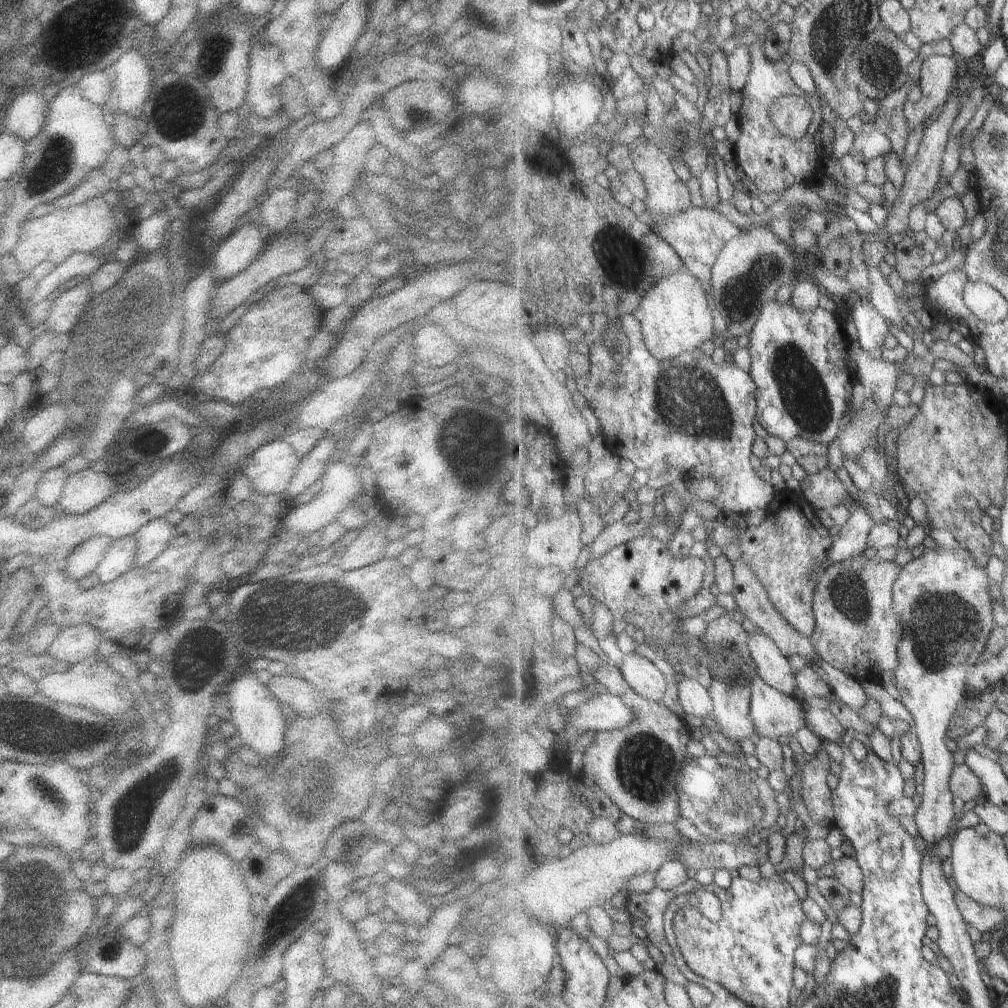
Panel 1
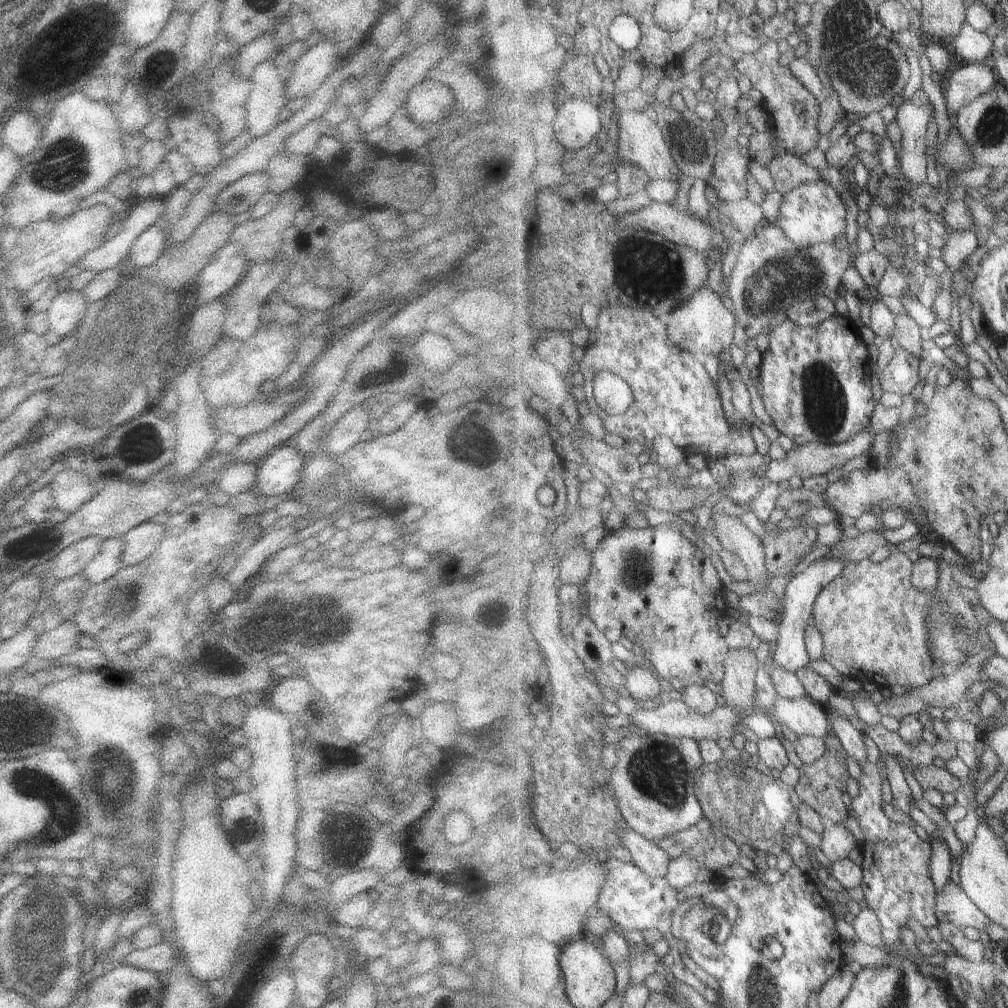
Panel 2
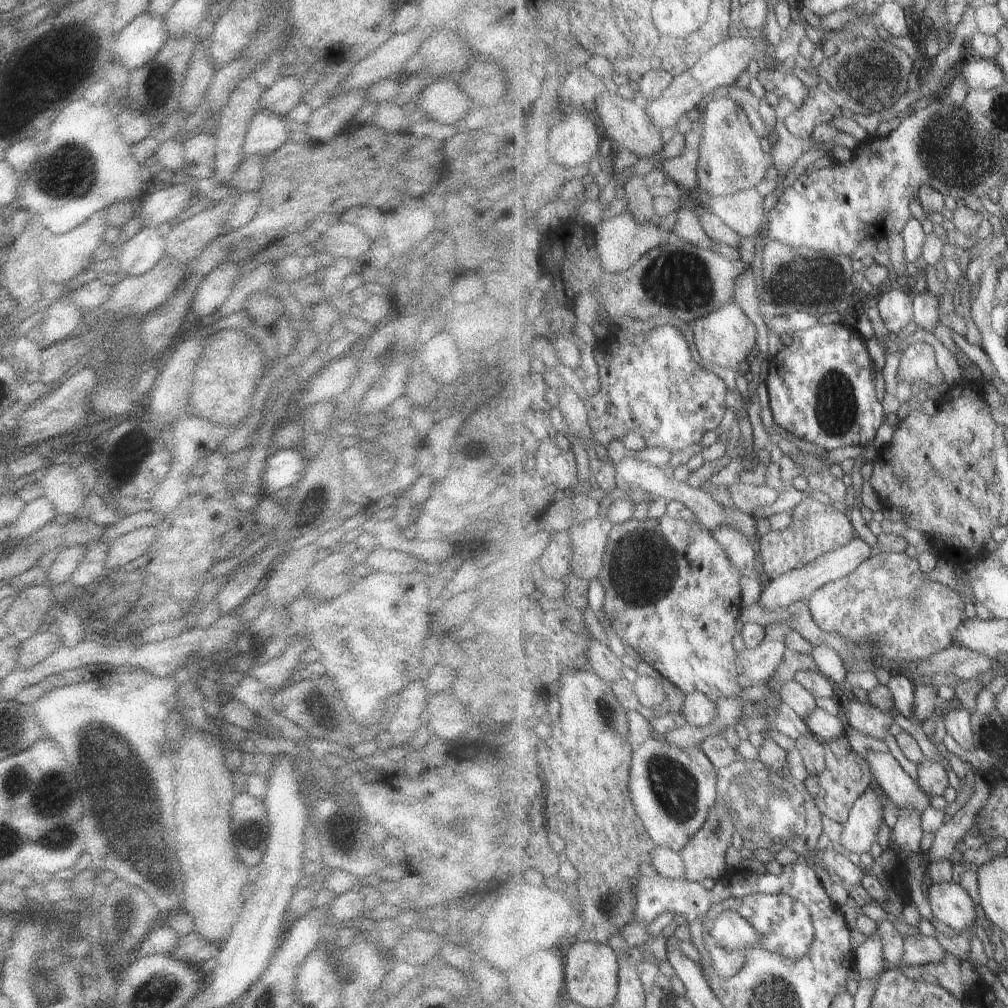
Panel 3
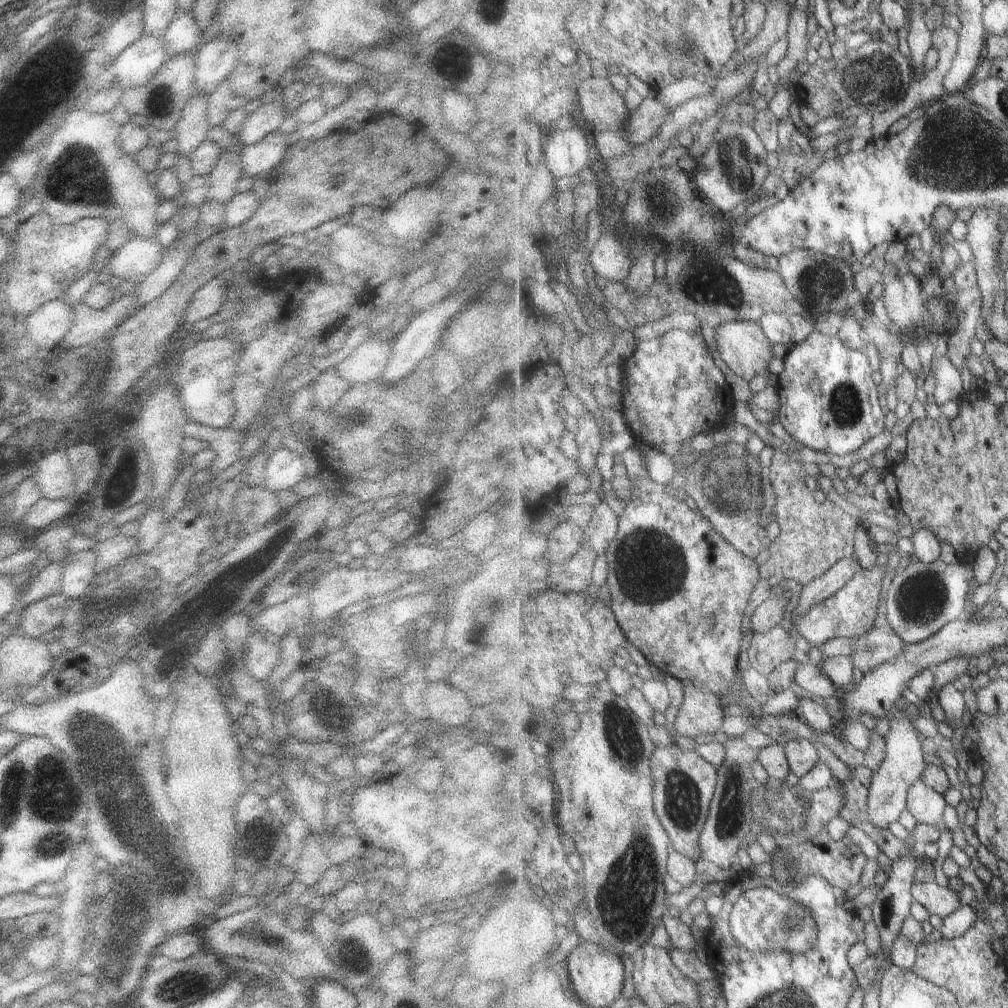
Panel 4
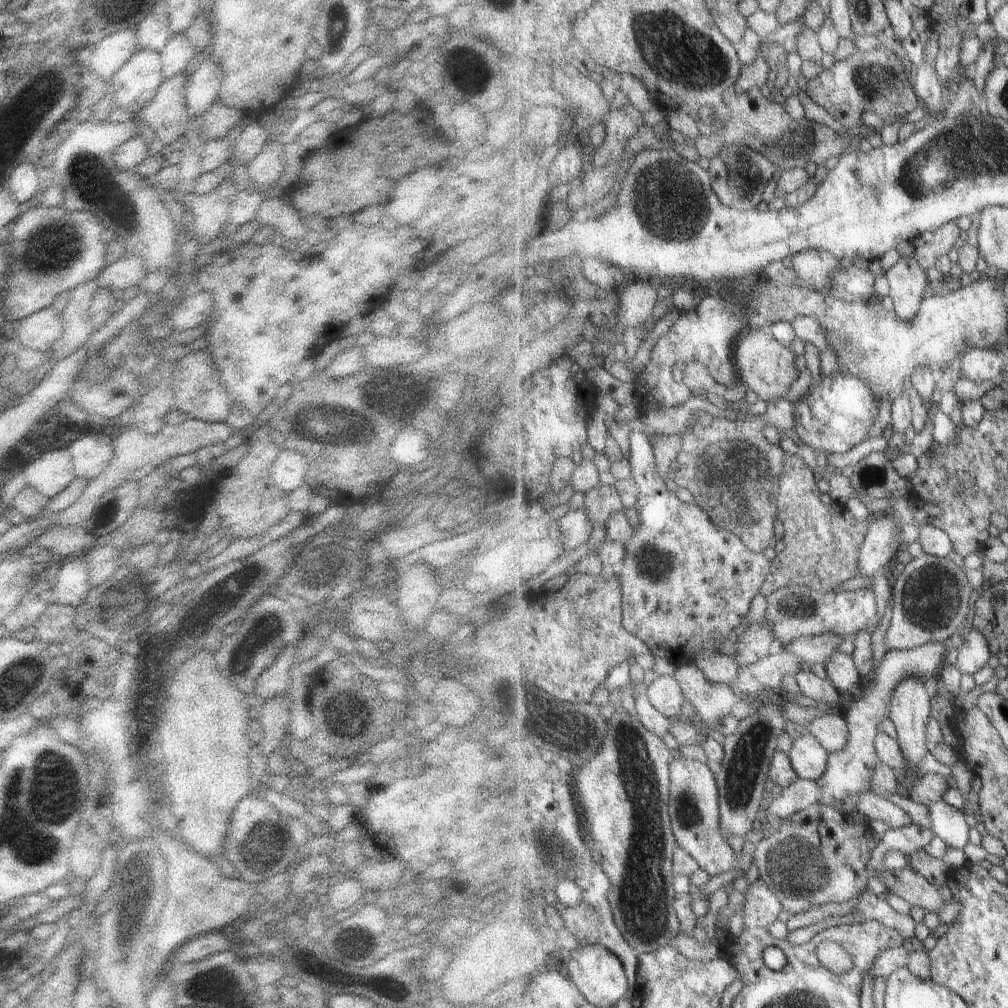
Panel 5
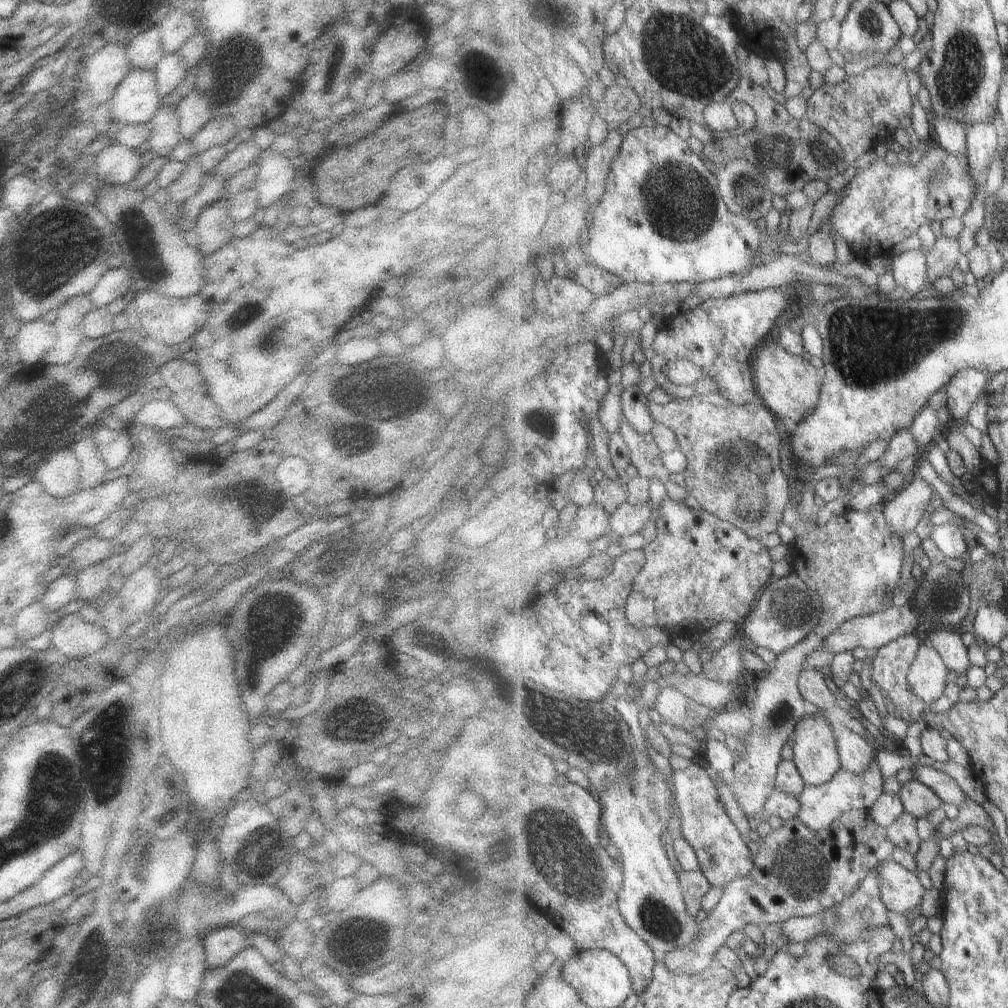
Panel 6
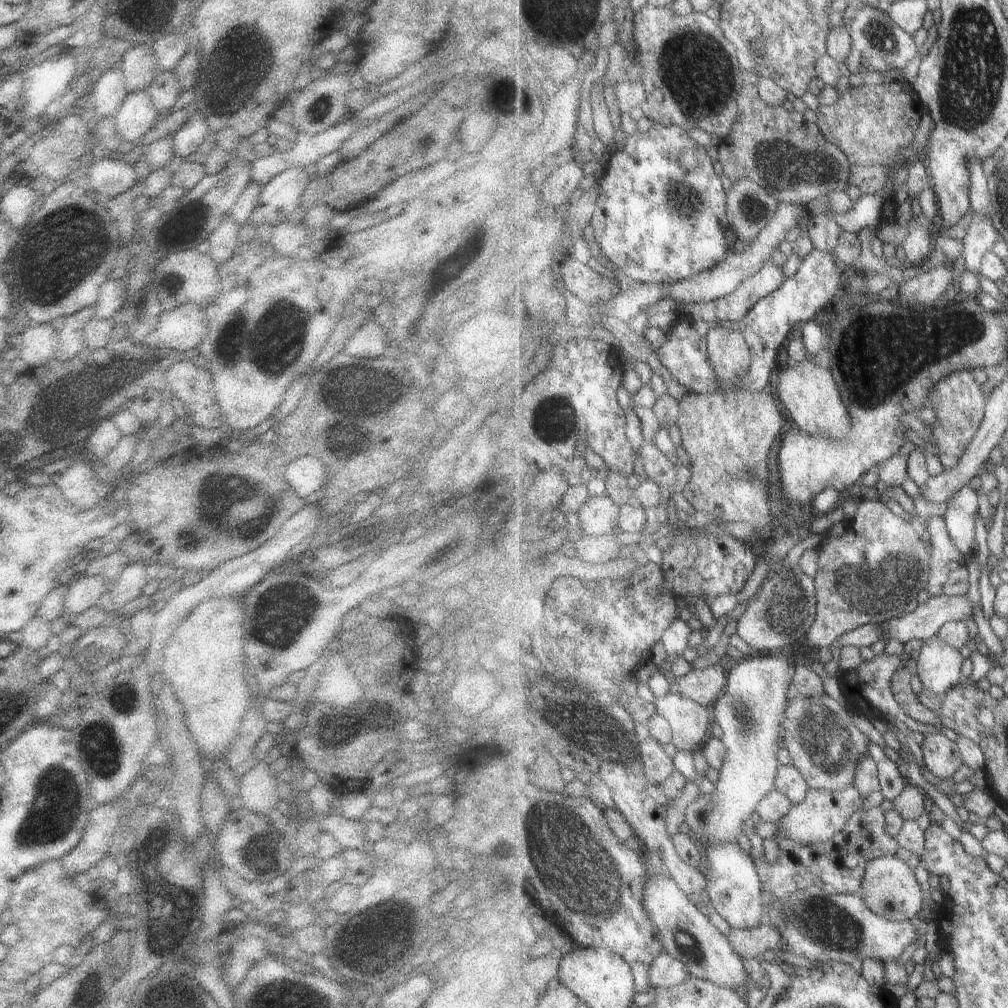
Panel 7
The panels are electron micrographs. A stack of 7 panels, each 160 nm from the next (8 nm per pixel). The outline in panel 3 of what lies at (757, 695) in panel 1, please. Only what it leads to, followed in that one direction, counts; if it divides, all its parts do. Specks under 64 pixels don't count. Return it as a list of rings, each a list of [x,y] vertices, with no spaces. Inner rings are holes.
[[[815,706],[803,720],[805,720],[810,733],[825,744],[828,741],[837,740],[837,738],[847,737],[849,734],[850,724],[841,711],[829,714],[829,712]]]

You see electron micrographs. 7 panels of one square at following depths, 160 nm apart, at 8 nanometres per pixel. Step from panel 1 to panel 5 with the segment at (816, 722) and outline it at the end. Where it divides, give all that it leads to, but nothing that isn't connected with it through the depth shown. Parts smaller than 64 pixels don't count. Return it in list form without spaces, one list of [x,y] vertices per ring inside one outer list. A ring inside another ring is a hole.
[[[942,800],[925,805],[925,808],[935,835],[947,846],[962,849],[969,844],[971,826],[963,810],[957,810]]]

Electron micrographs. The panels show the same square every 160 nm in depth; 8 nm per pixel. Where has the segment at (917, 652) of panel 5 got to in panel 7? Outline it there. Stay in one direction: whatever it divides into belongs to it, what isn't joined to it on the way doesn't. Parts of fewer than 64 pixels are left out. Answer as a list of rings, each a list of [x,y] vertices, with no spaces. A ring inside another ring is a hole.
[[[855,785],[843,788],[839,792],[828,789],[810,789],[803,802],[795,803],[789,810],[789,814],[780,822],[776,838],[791,838],[801,844],[827,843],[833,836],[839,835],[847,825],[847,822],[854,816],[861,806],[863,806],[863,792],[860,792]]]

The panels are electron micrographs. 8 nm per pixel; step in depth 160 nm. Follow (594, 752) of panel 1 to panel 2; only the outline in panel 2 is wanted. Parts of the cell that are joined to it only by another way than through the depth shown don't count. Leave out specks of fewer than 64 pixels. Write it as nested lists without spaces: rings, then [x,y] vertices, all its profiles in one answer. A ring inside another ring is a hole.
[[[663,733],[624,737],[617,742],[617,762],[611,772],[611,788],[619,798],[626,824],[648,840],[663,840],[675,832],[695,827],[705,813],[698,798],[697,776],[704,764],[699,741]]]

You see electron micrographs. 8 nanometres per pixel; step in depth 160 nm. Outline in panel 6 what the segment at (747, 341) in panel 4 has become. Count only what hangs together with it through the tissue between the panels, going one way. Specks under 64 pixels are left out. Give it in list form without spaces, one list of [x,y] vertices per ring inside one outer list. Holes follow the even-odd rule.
[[[775,341],[759,345],[752,360],[752,373],[759,397],[777,415],[803,422],[820,403],[824,383],[822,371],[800,355],[787,352]]]

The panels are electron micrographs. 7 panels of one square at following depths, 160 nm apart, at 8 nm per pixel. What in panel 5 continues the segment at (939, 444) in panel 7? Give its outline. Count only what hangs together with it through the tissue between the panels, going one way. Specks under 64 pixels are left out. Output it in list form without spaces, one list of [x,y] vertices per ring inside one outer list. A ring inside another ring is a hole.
[[[971,348],[962,358],[960,376],[973,382],[996,379],[1001,374],[1005,360],[1000,351]]]

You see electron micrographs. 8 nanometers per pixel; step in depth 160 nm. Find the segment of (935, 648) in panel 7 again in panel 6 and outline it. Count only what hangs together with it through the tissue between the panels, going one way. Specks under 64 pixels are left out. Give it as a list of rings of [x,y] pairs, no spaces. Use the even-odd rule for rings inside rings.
[[[924,642],[908,672],[908,683],[914,693],[927,705],[943,696],[947,688],[949,667],[939,652]]]

